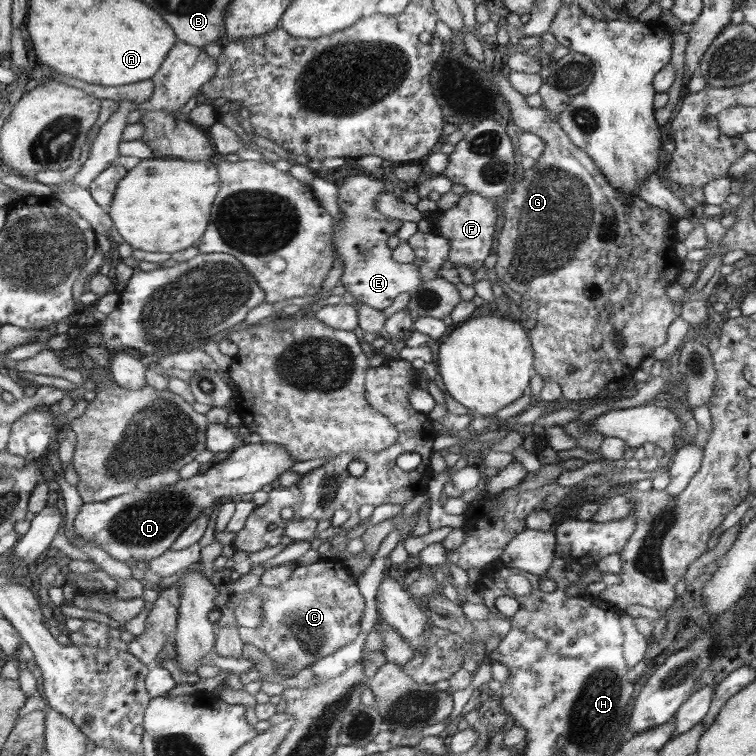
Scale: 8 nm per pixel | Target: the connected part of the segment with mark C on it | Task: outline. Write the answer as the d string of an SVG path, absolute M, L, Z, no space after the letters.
M337 557L320 559L308 566L297 565L289 580L279 586L258 584L250 595L262 597L262 624L255 629L238 626L235 616L241 597L232 595L230 601L220 608L217 626L236 626L243 644L253 644L273 659L285 674L291 674L320 658L350 644L360 633L360 621L366 609L365 598L359 587L342 566Z

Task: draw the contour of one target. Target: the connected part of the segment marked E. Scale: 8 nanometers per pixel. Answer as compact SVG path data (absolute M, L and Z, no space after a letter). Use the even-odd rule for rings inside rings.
M363 173L348 176L338 187L338 205L344 213L342 221L337 218L336 234L332 234L332 245L343 262L343 275L339 280L345 289L360 302L376 310L387 309L402 293L412 293L420 284L420 270L412 263L400 264L390 258L386 234L382 222L376 222L376 197L385 193L386 182L380 174Z

